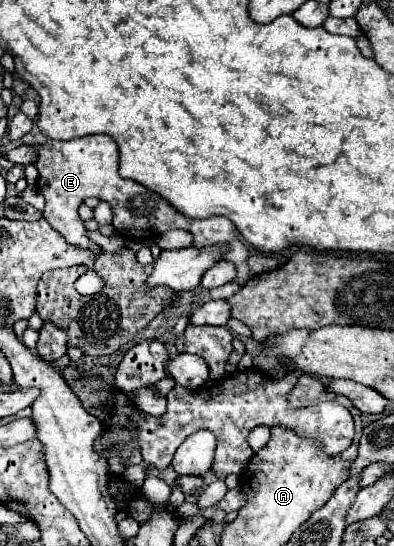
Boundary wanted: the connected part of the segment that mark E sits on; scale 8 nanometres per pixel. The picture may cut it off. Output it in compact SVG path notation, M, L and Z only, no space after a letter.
M91 134L91 136L83 136L83 138L71 138L65 142L47 140L43 144L25 144L25 146L35 150L35 154L37 154L33 164L39 170L37 188L45 196L43 218L67 240L67 244L93 252L93 246L89 246L90 239L86 236L84 222L79 217L78 208L85 198L97 196L97 198L105 200L107 204L111 204L113 226L123 238L151 240L151 232L165 232L165 230L181 228L181 230L187 230L193 234L195 248L209 248L209 246L217 246L217 244L225 246L223 260L235 264L235 268L237 268L237 276L233 280L235 284L241 286L243 282L247 282L251 278L251 270L247 268L247 262L245 262L249 256L249 250L237 238L235 226L223 216L215 216L215 218L207 218L207 220L185 218L183 214L175 212L175 208L171 208L171 204L167 204L159 194L149 192L139 182L121 178L117 172L119 148L111 136Z

